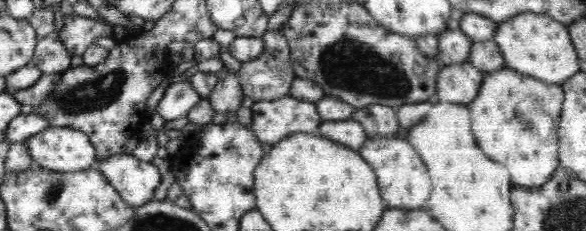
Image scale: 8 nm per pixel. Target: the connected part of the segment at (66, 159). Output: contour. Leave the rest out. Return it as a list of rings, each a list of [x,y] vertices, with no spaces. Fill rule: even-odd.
[[[47,127],[26,140],[25,145],[34,166],[57,174],[87,171],[98,161],[89,134],[70,127]]]

